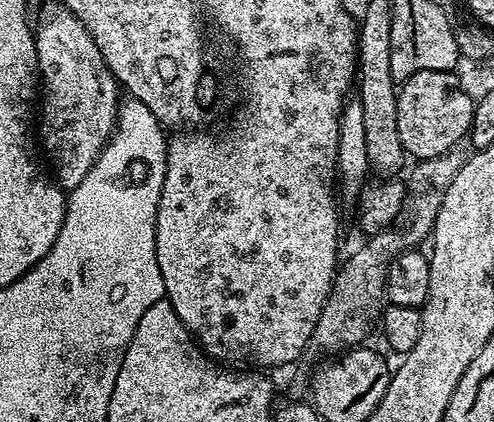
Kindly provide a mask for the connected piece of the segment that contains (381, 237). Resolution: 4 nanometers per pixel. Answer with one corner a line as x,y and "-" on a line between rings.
453,149
433,159
419,160
415,164
416,168
406,178
402,218
383,231
369,234
365,238
368,240
345,263
343,260
339,264
336,278
332,280
332,292
324,302
322,317
318,317
318,325
312,334
312,343
318,350
343,353
361,346
367,340
364,338
367,337
368,330
374,327
372,311
379,312
385,298
384,286
392,261
403,251
419,248
420,242
423,239
425,242
431,236
442,197
446,189
450,189
450,181
454,181
454,175
458,173
458,169
462,169
465,161
465,156
458,152
459,150

